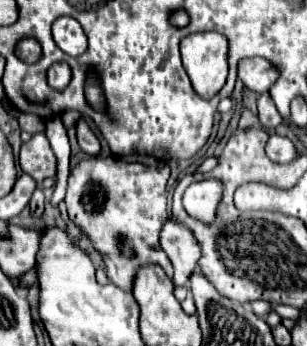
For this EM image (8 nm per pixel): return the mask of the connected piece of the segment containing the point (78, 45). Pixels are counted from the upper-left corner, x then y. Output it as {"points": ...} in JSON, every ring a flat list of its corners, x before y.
{"points":[[62,16,52,24,52,36,56,46,66,54,82,54,86,50,86,34,76,18]]}

